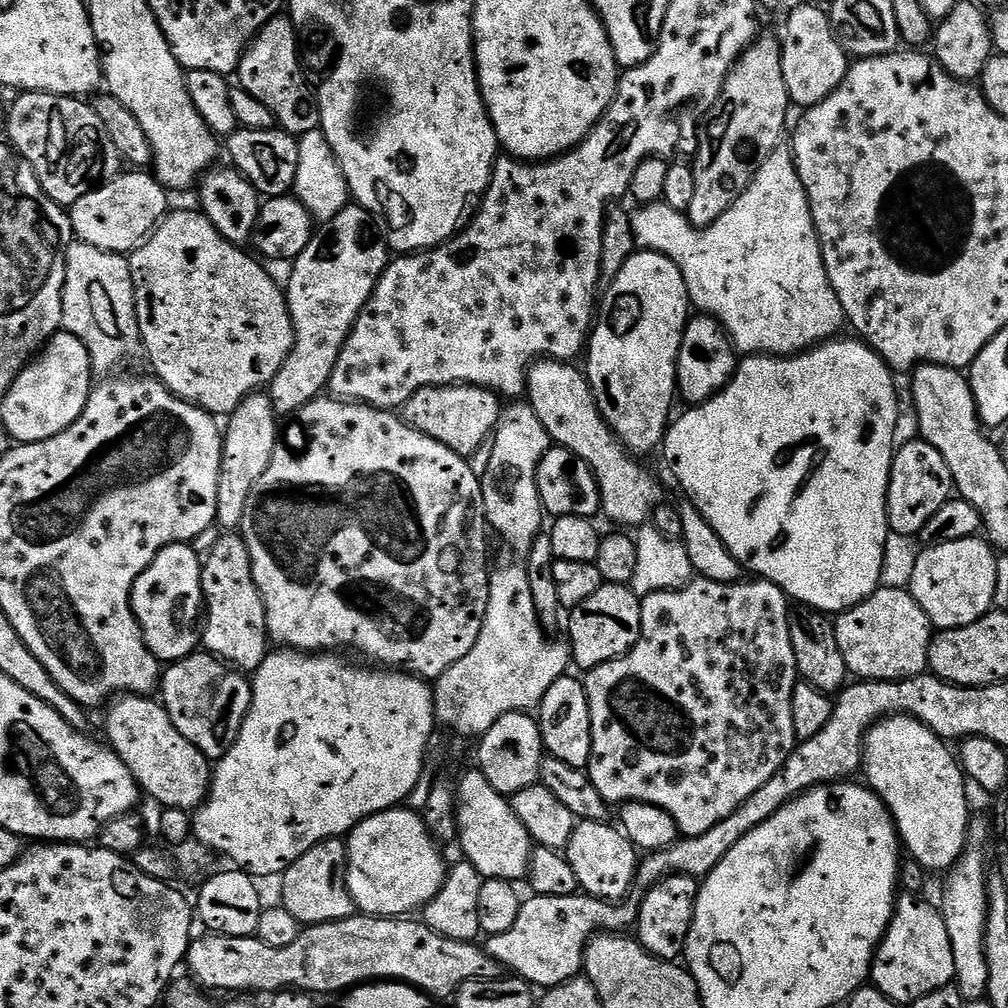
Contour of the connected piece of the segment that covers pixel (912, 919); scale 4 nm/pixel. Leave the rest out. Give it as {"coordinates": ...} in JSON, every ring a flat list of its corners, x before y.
{"coordinates":[[900,894,896,897,896,909,880,945,876,947,876,957,872,960,871,983,892,1000,902,1006,911,1006,918,998,939,988,947,988,956,979,954,970,954,946,950,946,950,934,946,931,944,913,935,903,924,900,923,895]]}

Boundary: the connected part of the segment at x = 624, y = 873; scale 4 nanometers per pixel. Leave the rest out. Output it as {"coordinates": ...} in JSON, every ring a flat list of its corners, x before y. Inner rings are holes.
{"coordinates":[[579,821,576,829,570,834,566,859,570,862,570,870,574,870,574,878,578,878,579,891,585,896,619,902,633,891,638,867,638,850,615,823]]}

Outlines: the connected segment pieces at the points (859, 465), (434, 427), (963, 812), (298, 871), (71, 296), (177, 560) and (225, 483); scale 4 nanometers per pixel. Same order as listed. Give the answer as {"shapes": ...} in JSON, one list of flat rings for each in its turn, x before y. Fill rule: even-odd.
{"shapes":[[[833,338,818,344,806,352,794,356,745,355,736,365,736,373,728,385,705,404,689,407,680,417,668,425,662,441,662,453,668,459,682,491,688,495,687,503,696,508,710,522,714,534,738,558,738,562,753,577,768,580,782,589,789,601,800,606,815,608,825,614,848,611,861,604,881,587,880,575,884,572,884,551,888,548,888,483,892,469,892,457,897,447,896,423,900,420,900,400,896,397,896,380,893,369,886,361,859,339]],[[447,384,418,390,404,404,402,419,414,430,442,442,442,446,450,446,450,450,459,456,472,458,493,435,501,411,501,397,487,388,475,388,473,384]],[[885,716,868,729,864,738,863,779,888,808,907,855,932,874,955,869,968,844,969,785,959,759,948,748,912,716]],[[343,839,321,840,306,850,298,862,283,872,280,882,279,903,290,910,290,914,294,914,302,926,345,920,353,915,354,905,348,890,348,851]],[[83,242,69,244,62,310,63,331,74,334,86,346,93,373,115,373,123,369,120,367,136,351,141,351,132,271,128,260,121,253,98,250,98,246,90,246]],[[191,543,166,546,132,584,132,613,136,615,136,621,140,624,140,633,144,636,146,646,161,662,185,660,197,651,202,640,202,609,204,607,204,591,200,577,202,556,192,548,195,547]],[[266,394,247,396,227,417,223,429,224,445,222,446,222,466,218,478,218,510,216,524,224,530,239,529,244,521,246,502,250,498,250,490,266,474,266,466,270,466,270,458,274,454,274,446,278,439,278,417,272,409,272,399]]]}

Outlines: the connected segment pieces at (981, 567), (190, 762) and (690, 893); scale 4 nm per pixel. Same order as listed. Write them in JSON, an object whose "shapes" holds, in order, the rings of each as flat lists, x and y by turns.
{"shapes":[[[971,536,958,542,934,544,925,547,923,551,912,564,910,591,914,602,922,606,933,629,970,626,970,622,978,622,978,618,993,611,998,561,997,553,987,539]],[[124,694,111,701,106,712,106,733,108,732,107,743,112,751,122,758,122,762,130,770,130,774,140,785,145,797,153,796,164,808,180,808,195,810,204,803,208,796,208,789,212,782,213,769,210,767,208,757,198,751,194,745,174,726,170,714,164,709,163,703,156,704,144,694]],[[667,876,644,893,640,913,634,925,635,939,652,956,660,960,679,961,684,955,684,943,688,940,690,926,696,909,696,895,700,884,695,876]]]}

